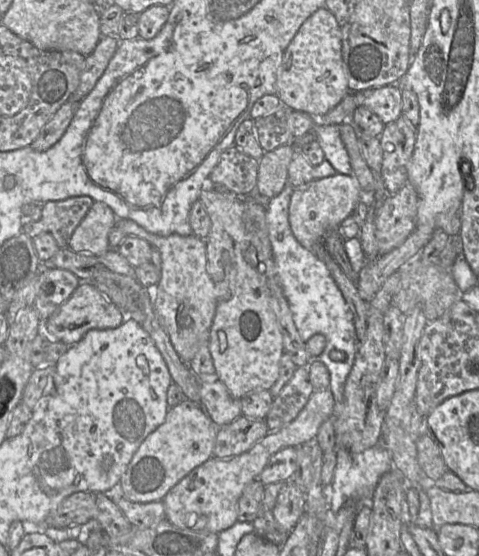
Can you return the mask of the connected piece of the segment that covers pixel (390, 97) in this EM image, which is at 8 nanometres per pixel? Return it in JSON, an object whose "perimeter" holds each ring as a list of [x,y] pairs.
{"perimeter":[[[397,84],[370,88],[361,93],[365,97],[360,106],[375,113],[384,124],[395,121],[403,114],[401,89]]]}

